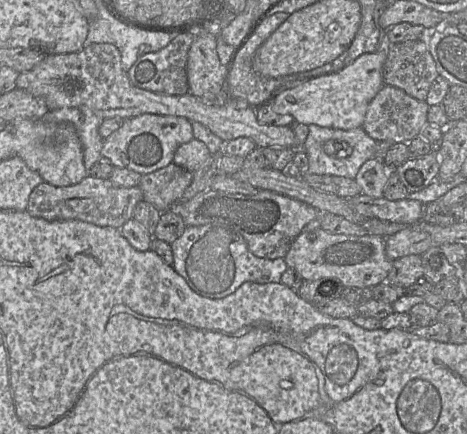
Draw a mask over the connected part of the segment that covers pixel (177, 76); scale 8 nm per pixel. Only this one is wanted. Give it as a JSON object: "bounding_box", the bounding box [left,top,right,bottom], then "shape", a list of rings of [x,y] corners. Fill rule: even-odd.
{"bounding_box":[128,33,195,96],"shape":[[[185,33],[176,37],[158,52],[140,56],[128,71],[128,77],[133,86],[156,94],[183,96],[189,93],[187,78],[188,53],[194,41],[195,34]]]}

